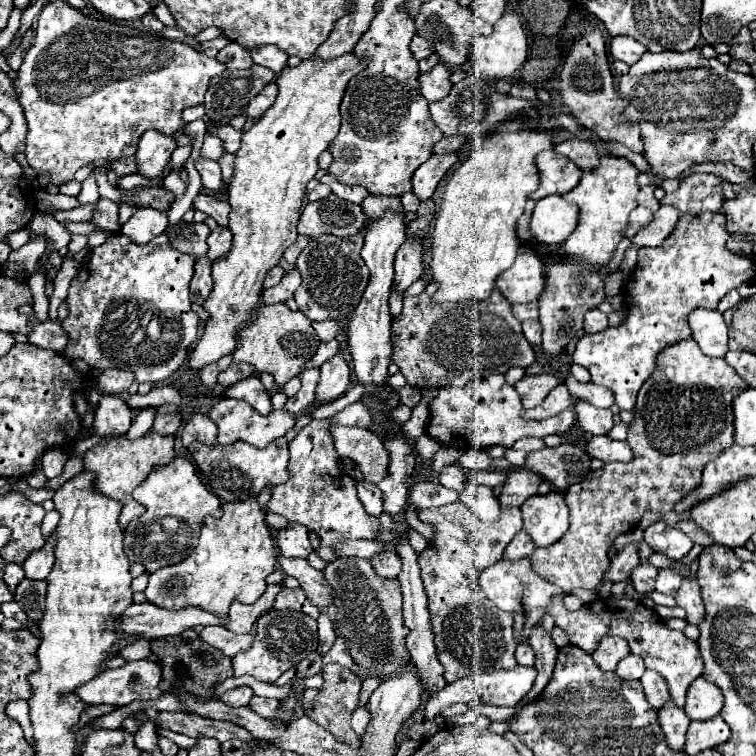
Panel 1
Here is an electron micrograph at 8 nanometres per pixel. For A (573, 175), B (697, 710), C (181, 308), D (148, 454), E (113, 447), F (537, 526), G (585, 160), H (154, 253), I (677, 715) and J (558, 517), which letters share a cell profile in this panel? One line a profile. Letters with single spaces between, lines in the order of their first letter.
A
B
C H
D E
F J
G
I

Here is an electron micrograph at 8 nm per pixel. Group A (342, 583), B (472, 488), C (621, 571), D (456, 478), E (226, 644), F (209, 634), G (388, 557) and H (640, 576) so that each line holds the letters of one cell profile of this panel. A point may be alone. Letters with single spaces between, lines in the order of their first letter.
A
B
C
D
E F
G
H

